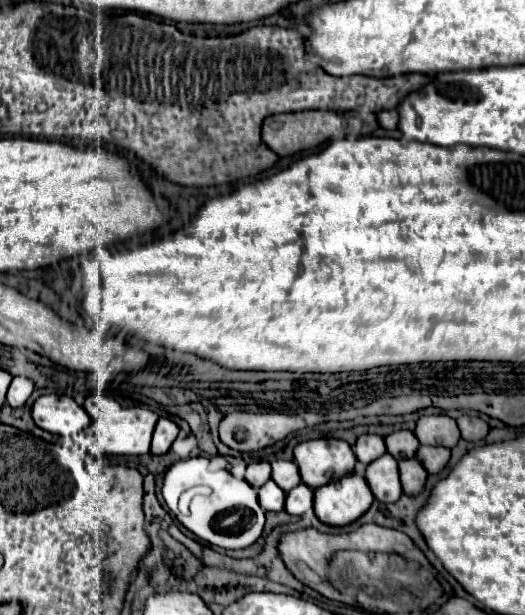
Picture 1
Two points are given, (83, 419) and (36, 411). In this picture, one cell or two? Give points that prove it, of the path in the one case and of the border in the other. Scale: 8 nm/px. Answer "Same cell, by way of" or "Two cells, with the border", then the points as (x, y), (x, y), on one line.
Same cell, by way of (59, 415)

